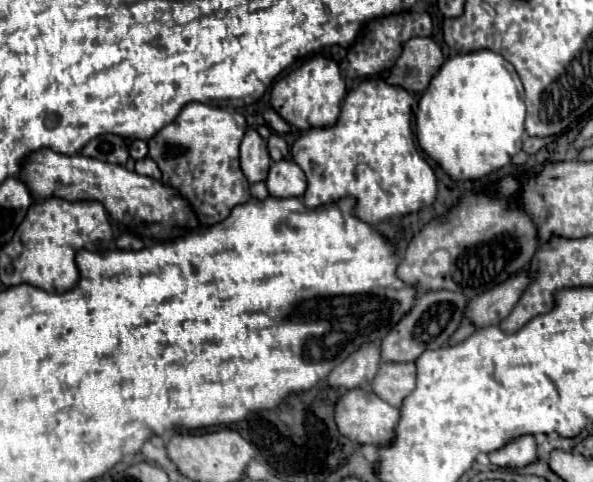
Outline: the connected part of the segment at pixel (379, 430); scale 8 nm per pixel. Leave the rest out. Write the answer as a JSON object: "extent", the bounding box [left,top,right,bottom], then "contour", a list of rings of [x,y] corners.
{"extent":[335,390,401,446],"contour":[[[347,390],[335,406],[335,420],[339,432],[357,444],[371,444],[371,446],[389,446],[395,438],[395,426],[401,418],[401,412],[391,404],[383,402],[377,394],[365,390]]]}

